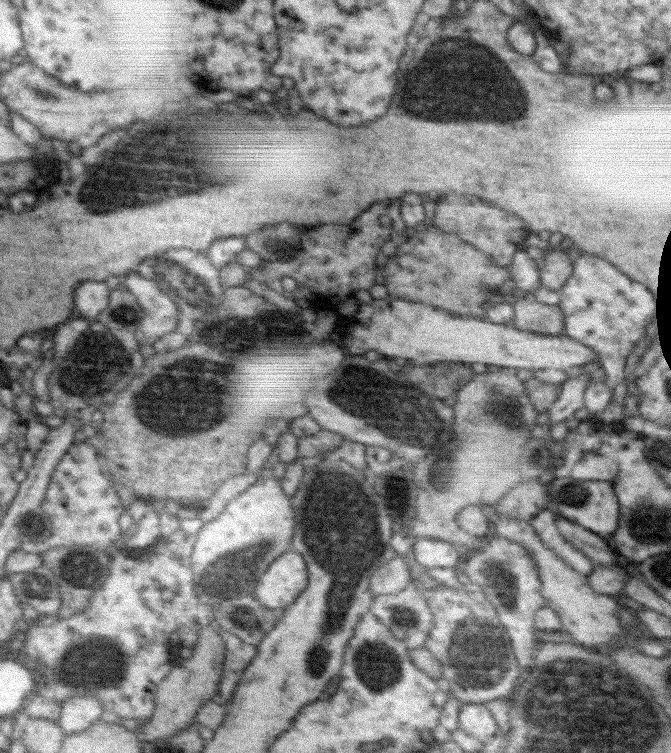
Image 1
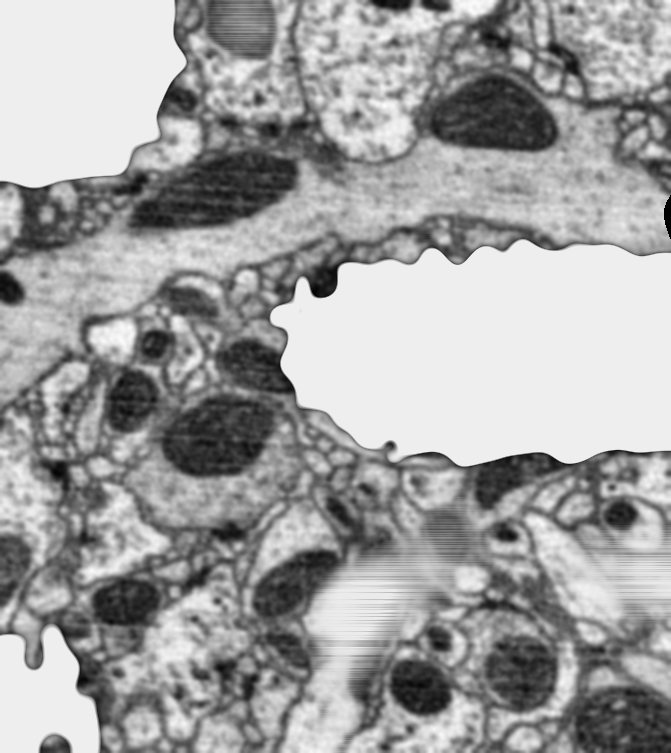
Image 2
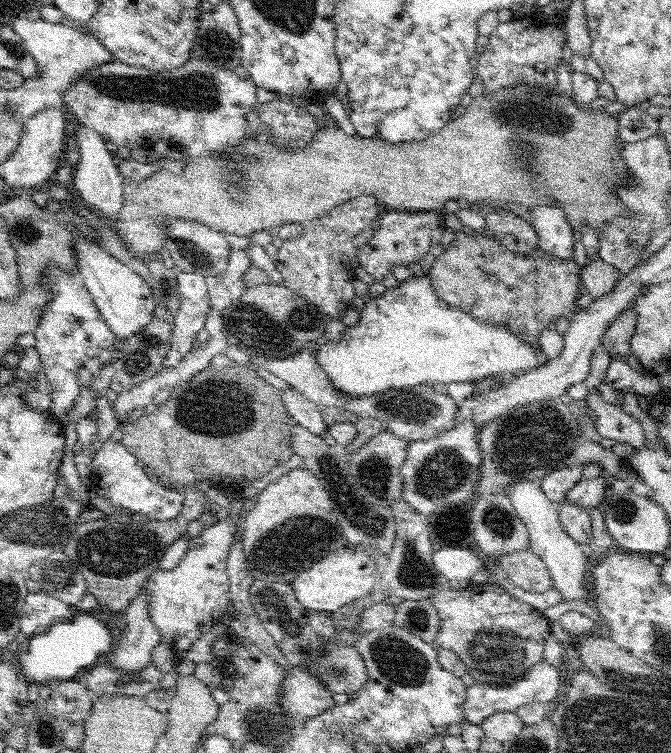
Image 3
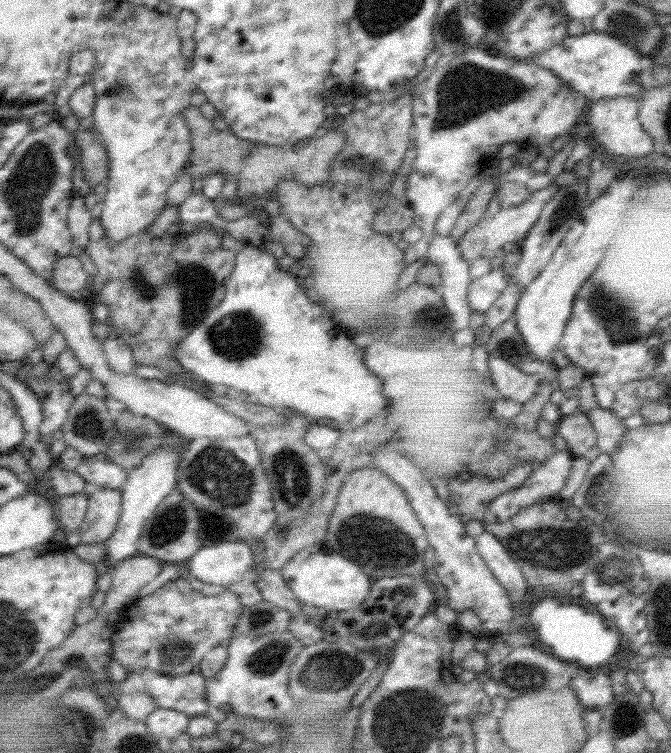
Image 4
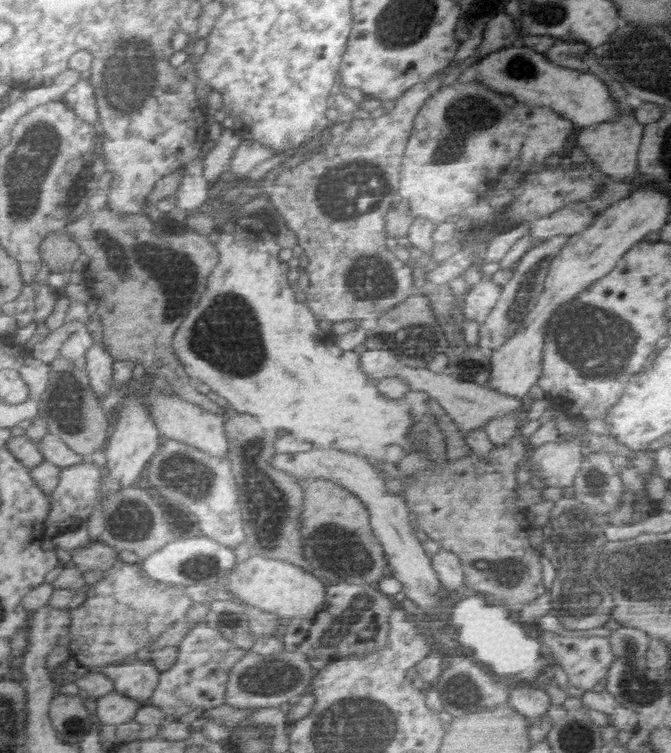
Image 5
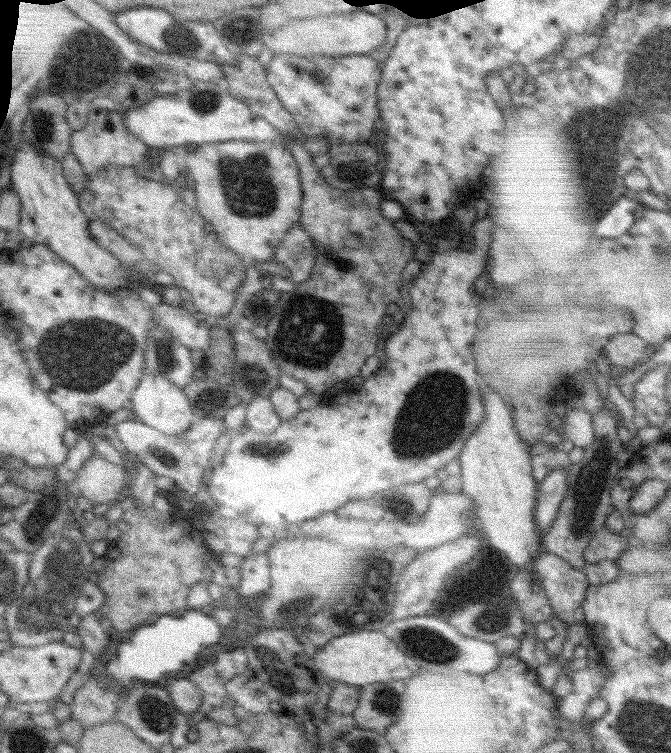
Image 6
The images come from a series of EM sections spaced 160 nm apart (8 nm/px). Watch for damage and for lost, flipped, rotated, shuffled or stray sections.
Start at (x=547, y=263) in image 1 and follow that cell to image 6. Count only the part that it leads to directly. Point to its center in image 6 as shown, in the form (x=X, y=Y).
(x=627, y=351)

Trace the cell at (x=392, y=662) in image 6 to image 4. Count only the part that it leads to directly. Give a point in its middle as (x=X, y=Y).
(x=317, y=578)

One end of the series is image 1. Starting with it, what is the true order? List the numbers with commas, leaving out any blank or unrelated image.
1, 2, 3, 4, 5, 6

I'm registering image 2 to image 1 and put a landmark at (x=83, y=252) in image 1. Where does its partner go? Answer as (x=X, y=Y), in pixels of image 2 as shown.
(x=113, y=289)

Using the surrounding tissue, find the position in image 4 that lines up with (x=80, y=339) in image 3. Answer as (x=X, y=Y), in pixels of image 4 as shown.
(x=590, y=339)

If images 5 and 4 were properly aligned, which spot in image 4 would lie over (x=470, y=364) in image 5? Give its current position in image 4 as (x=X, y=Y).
(x=488, y=342)

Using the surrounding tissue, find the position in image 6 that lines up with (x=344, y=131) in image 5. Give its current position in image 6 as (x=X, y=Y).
(x=361, y=191)

